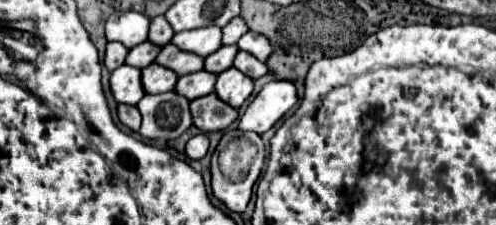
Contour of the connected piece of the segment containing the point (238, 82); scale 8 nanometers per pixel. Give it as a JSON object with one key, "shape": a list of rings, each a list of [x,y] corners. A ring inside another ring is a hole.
{"shape":[[[230,67],[230,69],[226,69],[224,73],[218,75],[214,93],[224,103],[228,103],[230,107],[238,109],[250,97],[252,89],[254,89],[254,81],[250,77],[246,77],[244,73],[240,73],[238,69]]]}

